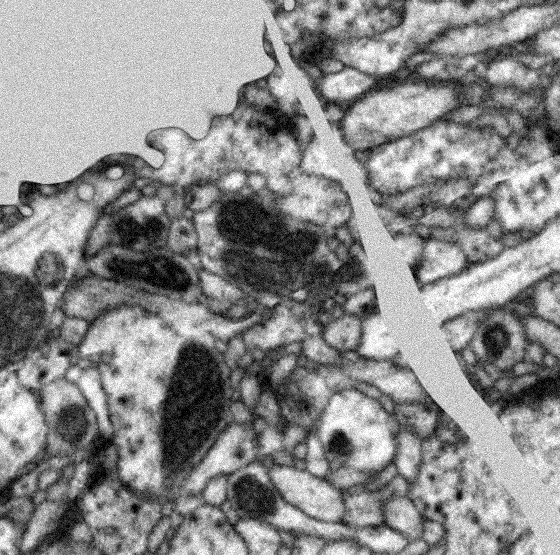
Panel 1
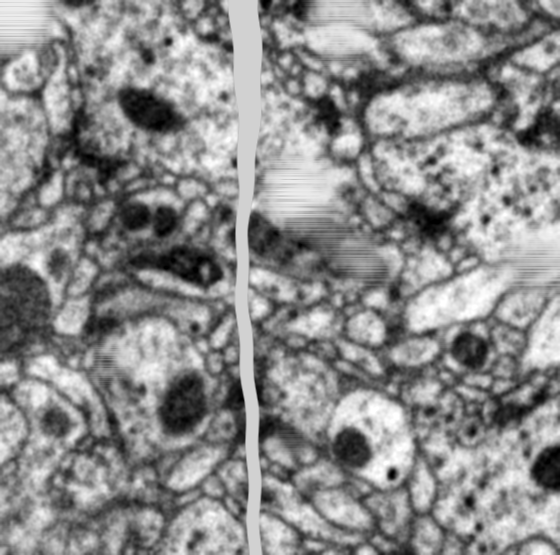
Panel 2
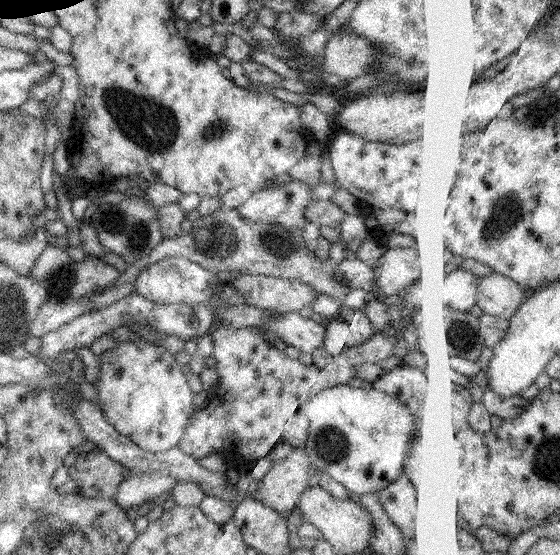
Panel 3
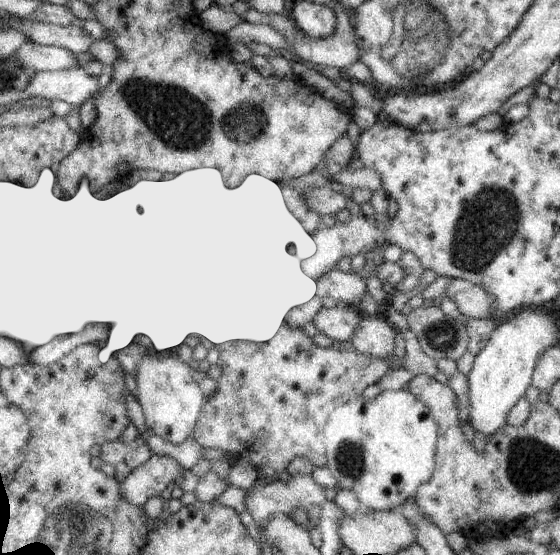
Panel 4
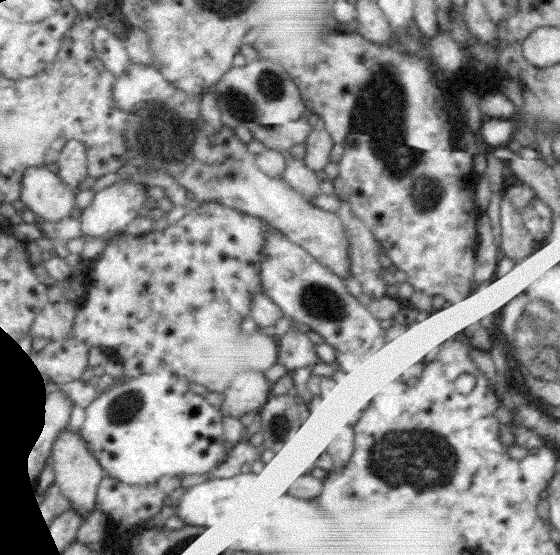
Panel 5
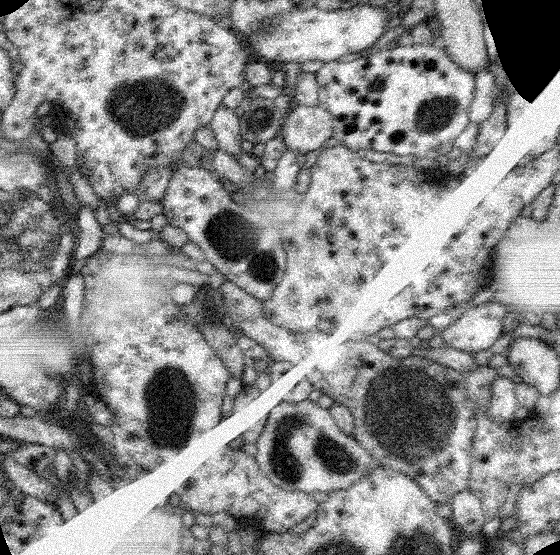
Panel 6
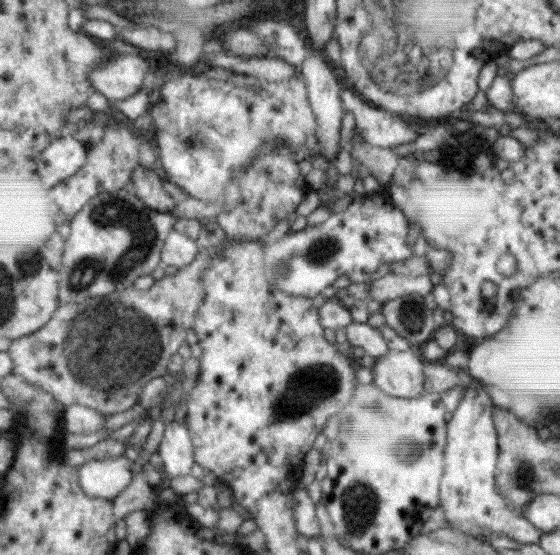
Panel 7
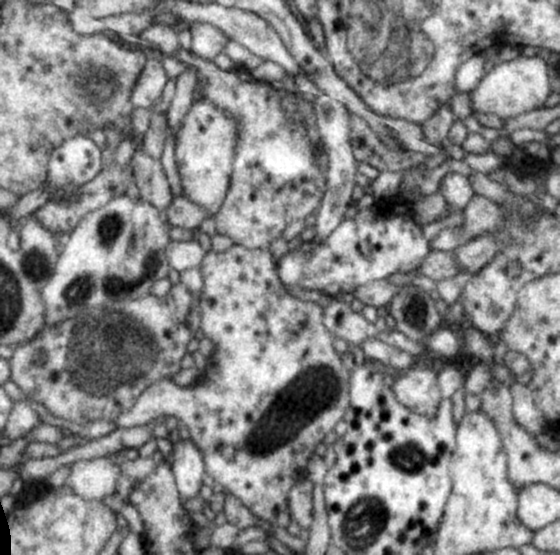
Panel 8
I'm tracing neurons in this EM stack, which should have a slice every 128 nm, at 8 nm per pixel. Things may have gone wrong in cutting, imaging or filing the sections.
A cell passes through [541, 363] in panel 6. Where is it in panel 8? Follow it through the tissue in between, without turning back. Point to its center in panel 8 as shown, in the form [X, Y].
[92, 479]

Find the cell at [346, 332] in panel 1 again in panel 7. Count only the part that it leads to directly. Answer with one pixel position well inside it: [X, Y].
[399, 373]

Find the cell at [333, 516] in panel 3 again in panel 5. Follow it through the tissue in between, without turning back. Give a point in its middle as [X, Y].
[77, 472]

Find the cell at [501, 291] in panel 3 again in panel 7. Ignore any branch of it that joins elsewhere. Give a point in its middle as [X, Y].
[388, 287]

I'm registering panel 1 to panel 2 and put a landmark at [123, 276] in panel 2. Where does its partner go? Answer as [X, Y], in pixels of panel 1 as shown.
[110, 286]

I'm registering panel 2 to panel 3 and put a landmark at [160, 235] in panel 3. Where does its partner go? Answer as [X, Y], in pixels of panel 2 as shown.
[172, 226]

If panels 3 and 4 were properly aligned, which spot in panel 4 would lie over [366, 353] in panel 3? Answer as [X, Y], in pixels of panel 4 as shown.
[380, 360]

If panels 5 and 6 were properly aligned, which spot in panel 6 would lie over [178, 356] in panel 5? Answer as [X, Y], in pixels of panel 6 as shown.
[369, 173]

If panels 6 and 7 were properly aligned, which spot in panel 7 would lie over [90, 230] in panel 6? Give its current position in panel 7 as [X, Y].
[382, 124]

